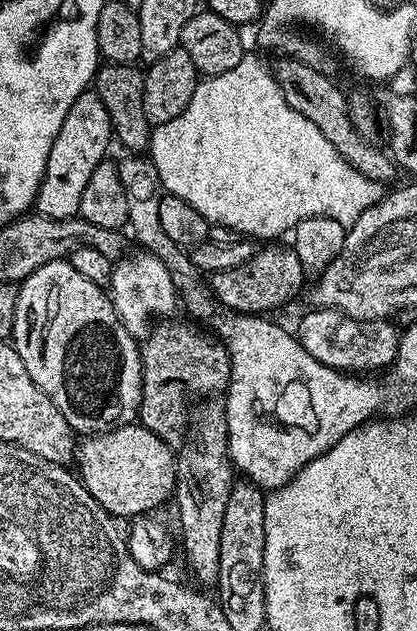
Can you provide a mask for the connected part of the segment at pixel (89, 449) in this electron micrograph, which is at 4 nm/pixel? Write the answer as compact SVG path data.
M139 422L81 438L74 452L74 463L80 466L78 478L90 497L120 521L155 512L160 509L156 507L173 498L176 489L173 448Z

